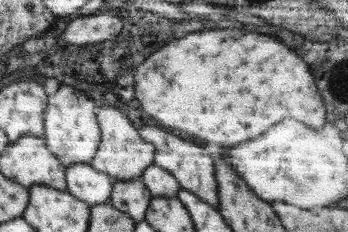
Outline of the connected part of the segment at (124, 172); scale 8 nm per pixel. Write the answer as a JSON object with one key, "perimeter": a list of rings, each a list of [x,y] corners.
{"perimeter":[[[113,106],[101,108],[100,131],[103,135],[103,140],[100,142],[101,150],[97,150],[96,157],[93,158],[93,162],[90,162],[97,172],[108,174],[116,181],[133,180],[142,176],[144,170],[154,164],[156,148],[152,143],[144,142],[140,138],[139,130],[133,127],[133,123],[117,108]]]}

